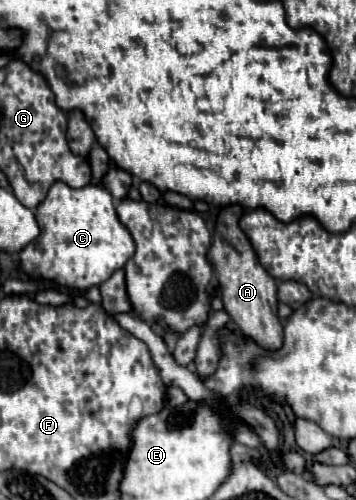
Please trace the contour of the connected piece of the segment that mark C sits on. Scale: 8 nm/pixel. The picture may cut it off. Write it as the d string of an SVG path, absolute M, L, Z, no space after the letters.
M52 184L46 200L36 208L36 220L40 236L20 252L20 268L26 274L84 292L108 280L134 256L134 238L120 222L110 192L100 184L84 188Z

